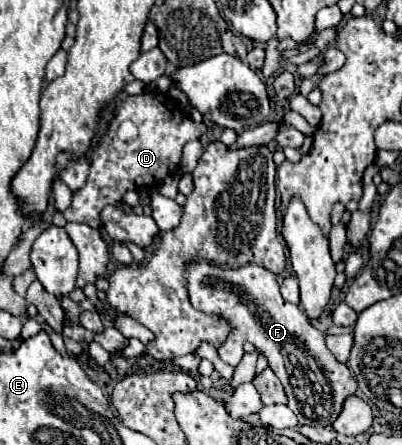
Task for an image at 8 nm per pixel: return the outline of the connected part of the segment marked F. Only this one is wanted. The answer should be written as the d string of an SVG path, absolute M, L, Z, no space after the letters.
M201 261L187 265L187 281L195 309L219 313L235 327L223 347L218 348L219 357L224 362L236 367L244 355L244 343L253 343L283 383L289 407L297 415L299 425L325 427L339 417L345 397L357 393L357 381L351 377L347 365L339 363L329 353L325 335L309 323L299 305L287 303L281 297L277 275L259 265L221 271L215 265Z

